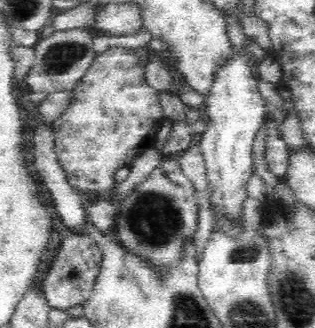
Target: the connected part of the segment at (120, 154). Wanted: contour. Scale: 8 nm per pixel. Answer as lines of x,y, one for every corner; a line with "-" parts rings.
125,46
107,48
97,55
91,67
73,87
71,104
52,124
55,152
60,168
64,170
69,184
81,192
101,193
115,186
115,173
130,162
147,146
153,145
156,131
163,122
162,106
158,90
147,83
138,52

